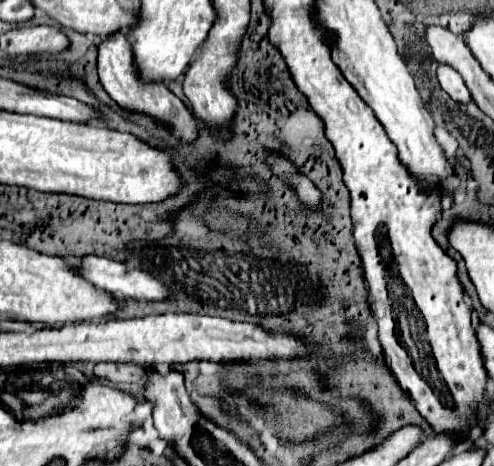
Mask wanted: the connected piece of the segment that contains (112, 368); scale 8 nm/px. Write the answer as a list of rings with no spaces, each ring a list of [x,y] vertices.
[[[98,363],[94,375],[98,379],[108,379],[112,383],[136,383],[146,377],[146,365],[136,363]]]

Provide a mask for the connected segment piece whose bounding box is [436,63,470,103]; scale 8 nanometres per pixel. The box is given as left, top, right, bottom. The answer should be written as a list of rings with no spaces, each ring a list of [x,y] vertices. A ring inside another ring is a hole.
[[[440,63],[438,69],[436,69],[436,77],[438,77],[440,87],[442,87],[454,101],[460,101],[460,103],[468,103],[468,101],[470,101],[470,91],[468,91],[468,87],[464,85],[464,79],[460,77],[460,73],[458,73],[456,69],[452,69],[450,65]]]

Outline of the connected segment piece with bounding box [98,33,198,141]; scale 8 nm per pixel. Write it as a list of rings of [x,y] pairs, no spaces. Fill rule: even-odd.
[[[114,33],[114,39],[106,39],[98,45],[98,73],[100,73],[100,83],[104,85],[106,93],[120,105],[132,111],[142,111],[148,113],[164,123],[168,123],[174,131],[176,137],[182,141],[192,141],[198,137],[198,127],[192,117],[192,113],[186,109],[186,105],[168,91],[164,83],[148,83],[138,75],[138,69],[134,67],[134,53],[130,43],[122,33]]]

